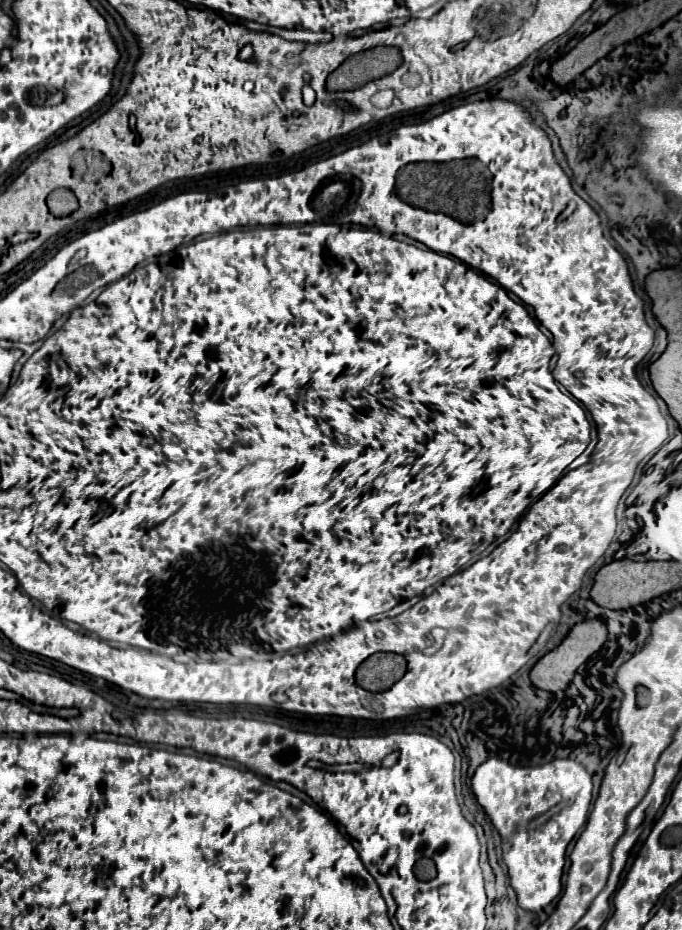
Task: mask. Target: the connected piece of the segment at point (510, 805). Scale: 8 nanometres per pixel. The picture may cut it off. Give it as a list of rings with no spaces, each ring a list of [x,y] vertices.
[[[492,757],[476,769],[476,773],[472,777],[472,791],[476,795],[476,801],[482,805],[482,809],[486,811],[492,825],[498,829],[498,833],[502,837],[502,859],[508,867],[510,885],[516,891],[518,905],[522,905],[528,911],[542,911],[552,899],[556,899],[560,895],[562,869],[566,863],[566,847],[574,839],[574,835],[584,827],[584,823],[588,819],[593,799],[593,782],[590,773],[574,759],[554,759],[546,765],[525,765],[524,767],[523,765],[510,765],[508,761]]]

